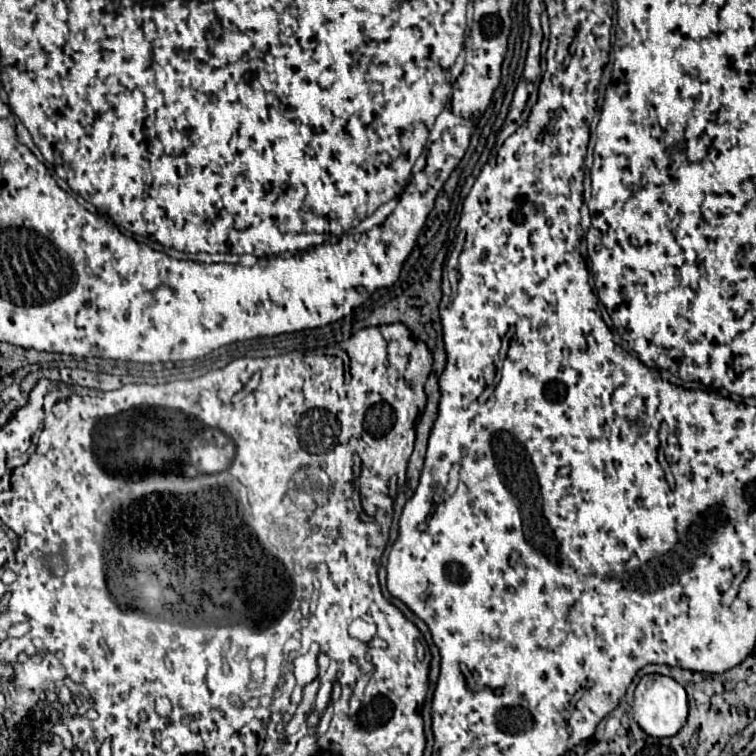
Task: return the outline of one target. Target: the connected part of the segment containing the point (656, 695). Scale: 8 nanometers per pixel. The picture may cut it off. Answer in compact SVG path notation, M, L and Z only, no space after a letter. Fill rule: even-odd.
M646 675L634 691L634 719L650 737L674 737L686 723L688 697L682 685L664 675Z

